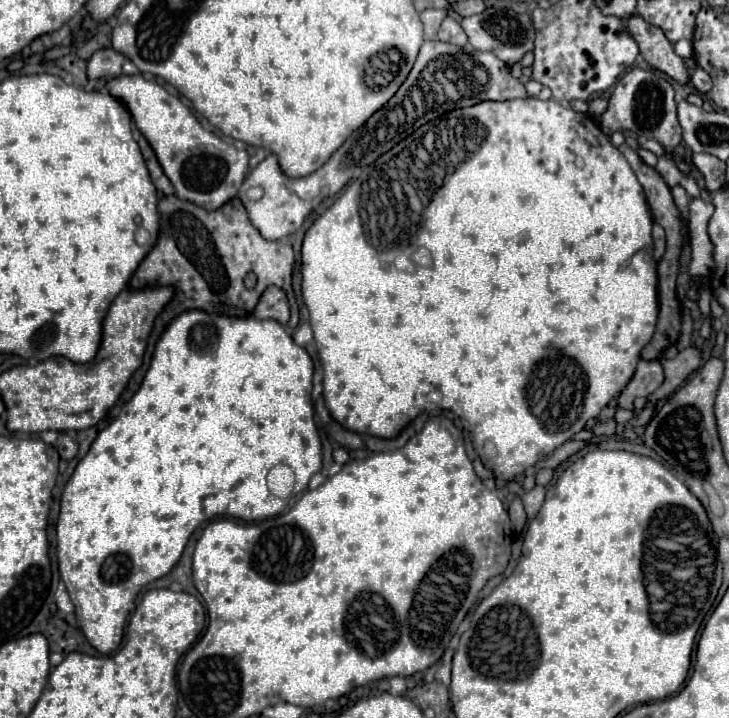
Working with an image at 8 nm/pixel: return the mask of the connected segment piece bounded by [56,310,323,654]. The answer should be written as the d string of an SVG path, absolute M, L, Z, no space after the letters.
M187 310L167 326L161 340L155 346L151 366L143 378L139 392L123 406L117 420L113 420L95 438L87 456L77 464L73 476L65 484L63 496L61 496L60 513L56 525L59 574L74 604L74 613L80 629L83 630L83 634L87 636L93 648L97 648L101 654L111 654L119 648L123 640L127 616L132 612L135 598L140 590L153 580L163 578L165 574L171 572L171 568L179 562L183 548L197 526L213 516L231 516L247 522L257 522L257 520L281 514L287 508L288 501L307 488L309 478L321 470L321 460L323 460L321 440L313 420L311 380L313 380L311 356L307 354L305 348L297 346L295 340L285 332L285 328L275 320L257 320L253 316L229 318L229 316L215 316L199 310Z

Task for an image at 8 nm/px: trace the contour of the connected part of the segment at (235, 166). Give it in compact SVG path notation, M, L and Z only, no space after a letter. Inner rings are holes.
M143 74L115 76L107 82L107 90L127 106L137 128L155 150L163 172L175 186L181 200L189 200L207 210L217 210L227 200L237 196L249 170L247 150L239 150L233 144L223 142L213 132L205 130L195 114L175 94L169 94L155 80L145 80Z

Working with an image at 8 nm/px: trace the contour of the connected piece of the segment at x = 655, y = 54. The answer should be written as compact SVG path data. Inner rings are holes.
M631 14L625 24L627 24L627 32L637 42L639 52L645 58L645 62L649 62L653 68L665 72L673 80L679 80L681 84L685 84L689 80L689 72L685 68L683 58L679 58L675 54L671 42L667 40L667 36L663 34L661 28L647 24L637 14Z

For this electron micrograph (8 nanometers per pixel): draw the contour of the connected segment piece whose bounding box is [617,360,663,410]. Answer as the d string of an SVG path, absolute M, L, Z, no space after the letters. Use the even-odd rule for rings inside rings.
M655 360L639 362L635 376L631 378L631 382L625 386L625 390L621 392L621 396L617 400L619 408L633 410L635 398L647 398L663 384L663 372L657 372L657 366L659 366L659 362L655 362Z

